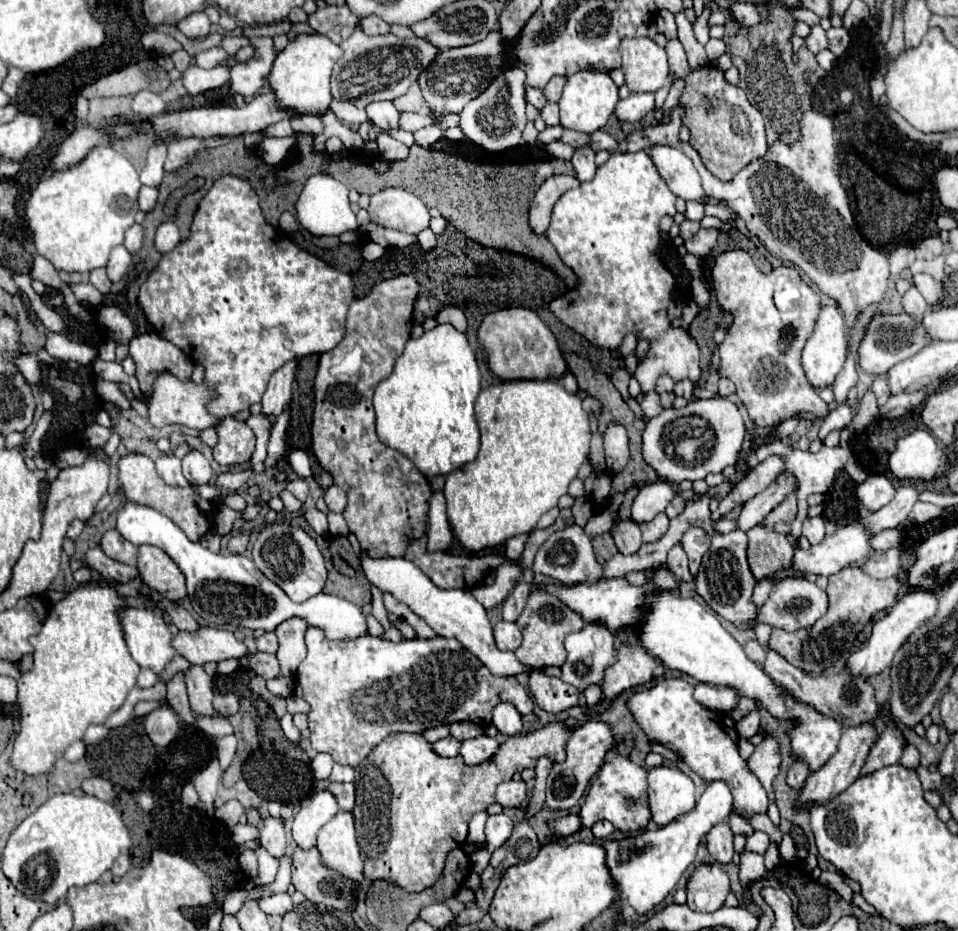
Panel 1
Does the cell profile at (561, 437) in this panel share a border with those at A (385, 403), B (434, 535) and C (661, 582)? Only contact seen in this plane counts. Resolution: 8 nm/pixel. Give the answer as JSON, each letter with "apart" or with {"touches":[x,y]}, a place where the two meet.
{"A":{"touches":[479,434]},"B":{"touches":[447,517]},"C":"apart"}

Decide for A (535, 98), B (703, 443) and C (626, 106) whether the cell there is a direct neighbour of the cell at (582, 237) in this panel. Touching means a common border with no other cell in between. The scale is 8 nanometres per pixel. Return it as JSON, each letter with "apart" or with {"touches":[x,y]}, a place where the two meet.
{"A":"apart","B":{"touches":[656,414]},"C":"apart"}

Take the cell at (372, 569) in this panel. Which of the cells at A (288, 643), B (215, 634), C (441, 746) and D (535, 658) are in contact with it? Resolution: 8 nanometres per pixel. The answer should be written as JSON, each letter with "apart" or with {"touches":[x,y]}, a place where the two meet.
{"A":"apart","B":"apart","C":"apart","D":{"touches":[521,661]}}

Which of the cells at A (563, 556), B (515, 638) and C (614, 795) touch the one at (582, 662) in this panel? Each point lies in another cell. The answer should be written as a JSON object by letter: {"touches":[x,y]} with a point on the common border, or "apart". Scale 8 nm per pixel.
{"A":"apart","B":"apart","C":"apart"}

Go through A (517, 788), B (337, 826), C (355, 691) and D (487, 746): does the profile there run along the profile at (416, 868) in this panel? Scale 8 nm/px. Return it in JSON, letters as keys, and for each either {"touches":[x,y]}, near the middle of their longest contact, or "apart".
{"A":{"touches":[497,787]},"B":{"touches":[358,845]},"C":{"touches":[383,740]},"D":{"touches":[483,761]}}

